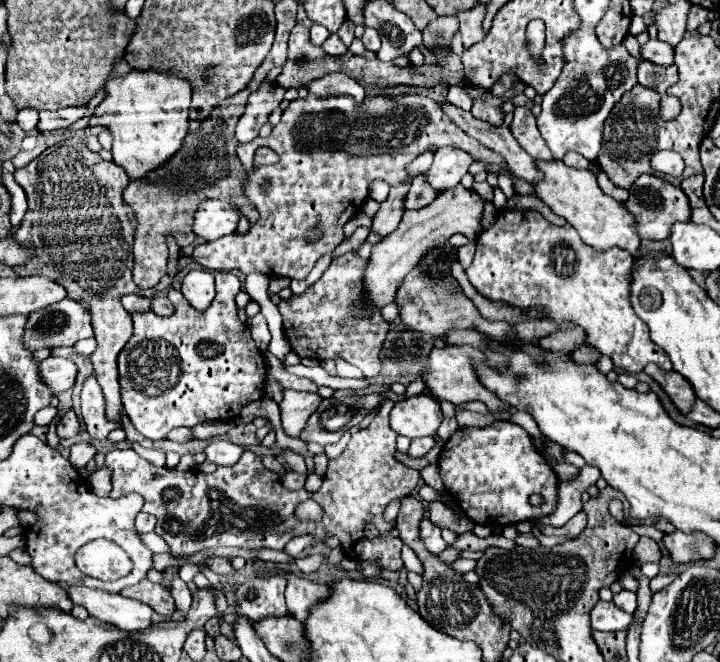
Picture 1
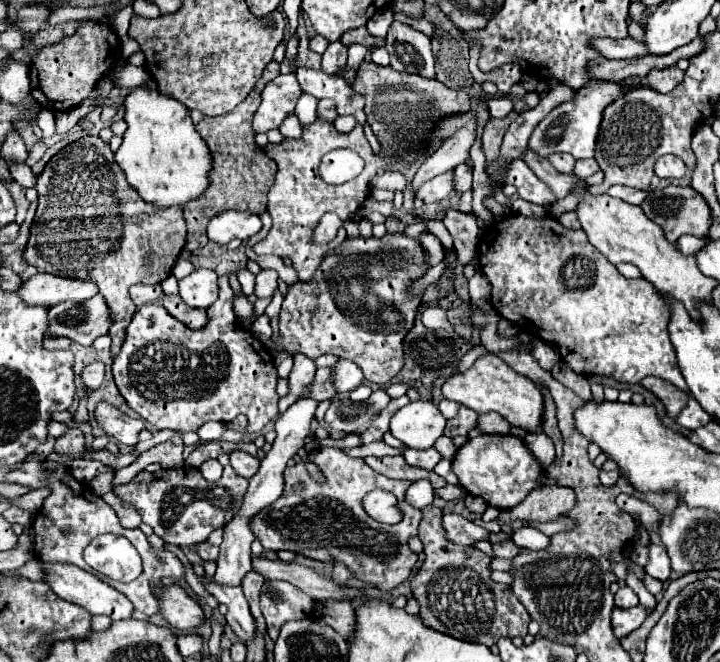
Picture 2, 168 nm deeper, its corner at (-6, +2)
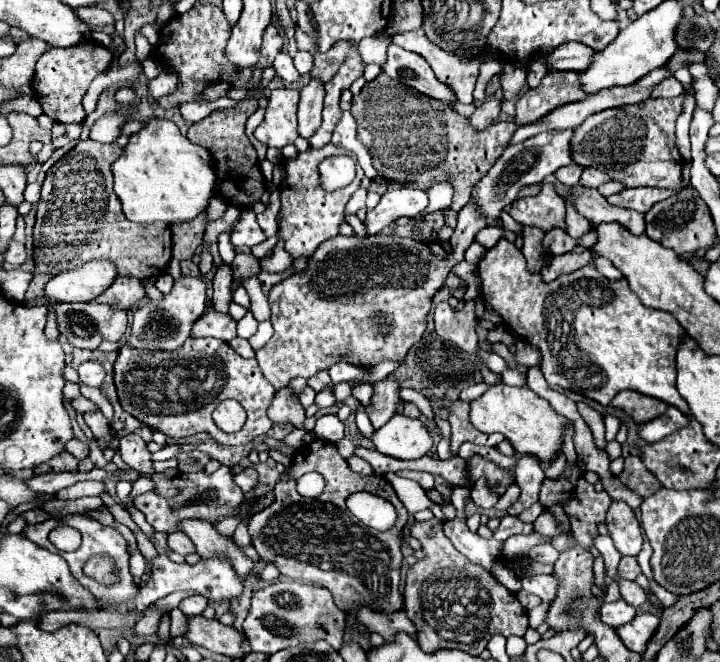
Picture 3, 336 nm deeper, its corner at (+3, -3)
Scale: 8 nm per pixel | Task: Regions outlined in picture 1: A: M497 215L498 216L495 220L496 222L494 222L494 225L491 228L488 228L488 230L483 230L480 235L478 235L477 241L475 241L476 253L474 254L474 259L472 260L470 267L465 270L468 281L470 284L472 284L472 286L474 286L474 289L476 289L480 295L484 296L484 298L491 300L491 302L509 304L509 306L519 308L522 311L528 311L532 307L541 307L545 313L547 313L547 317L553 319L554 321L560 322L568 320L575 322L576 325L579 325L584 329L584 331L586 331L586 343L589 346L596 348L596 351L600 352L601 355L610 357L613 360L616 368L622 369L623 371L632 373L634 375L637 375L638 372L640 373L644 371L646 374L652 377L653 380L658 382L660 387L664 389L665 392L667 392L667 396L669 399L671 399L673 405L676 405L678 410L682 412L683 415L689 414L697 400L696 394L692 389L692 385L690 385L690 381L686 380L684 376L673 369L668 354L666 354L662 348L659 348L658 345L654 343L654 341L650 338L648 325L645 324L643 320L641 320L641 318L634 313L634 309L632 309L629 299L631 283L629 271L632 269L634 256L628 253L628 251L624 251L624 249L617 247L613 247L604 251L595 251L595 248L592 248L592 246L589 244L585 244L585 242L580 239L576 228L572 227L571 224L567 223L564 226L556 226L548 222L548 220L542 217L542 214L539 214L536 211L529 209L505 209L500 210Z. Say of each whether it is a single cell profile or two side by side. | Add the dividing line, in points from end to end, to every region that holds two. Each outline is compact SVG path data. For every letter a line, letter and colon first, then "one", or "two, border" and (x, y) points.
A: two, border (673, 369), (666, 370), (650, 362), (643, 370)

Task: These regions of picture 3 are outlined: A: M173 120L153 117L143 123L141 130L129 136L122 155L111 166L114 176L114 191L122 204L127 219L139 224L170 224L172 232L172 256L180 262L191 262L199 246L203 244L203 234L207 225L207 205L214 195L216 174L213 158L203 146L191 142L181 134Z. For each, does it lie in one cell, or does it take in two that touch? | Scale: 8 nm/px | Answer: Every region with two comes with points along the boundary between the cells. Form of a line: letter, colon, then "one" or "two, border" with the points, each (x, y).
A: two, border (206, 208), (191, 219), (170, 224)

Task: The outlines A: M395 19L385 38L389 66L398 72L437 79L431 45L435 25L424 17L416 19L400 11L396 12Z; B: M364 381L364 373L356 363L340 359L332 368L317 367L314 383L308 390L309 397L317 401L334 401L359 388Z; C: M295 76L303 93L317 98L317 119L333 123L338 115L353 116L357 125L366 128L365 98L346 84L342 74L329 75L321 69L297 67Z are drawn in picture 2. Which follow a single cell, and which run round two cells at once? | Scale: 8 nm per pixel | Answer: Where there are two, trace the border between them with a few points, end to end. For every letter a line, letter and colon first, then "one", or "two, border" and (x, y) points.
A: two, border (396, 20), (418, 29), (430, 38)
B: two, border (332, 368), (332, 384), (339, 396)
C: two, border (318, 101), (323, 98), (329, 98), (336, 106), (336, 111), (339, 114)

